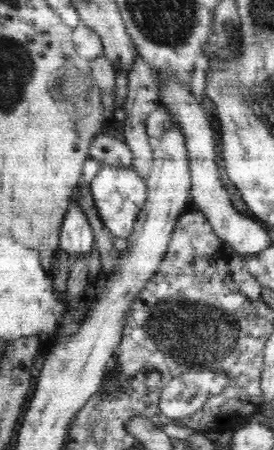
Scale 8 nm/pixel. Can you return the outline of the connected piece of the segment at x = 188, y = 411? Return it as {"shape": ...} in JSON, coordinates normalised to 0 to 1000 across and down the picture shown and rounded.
{"shape":[[[745,820],[686,824],[628,838],[591,862],[580,907],[635,936],[690,929],[730,911],[748,893],[799,878],[839,849],[839,838],[810,824]]]}

